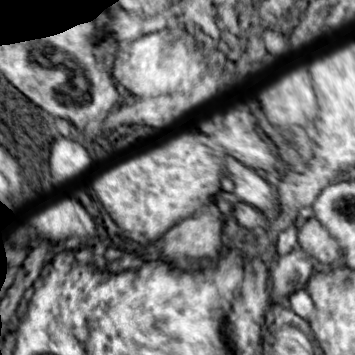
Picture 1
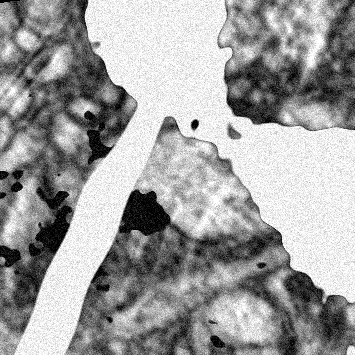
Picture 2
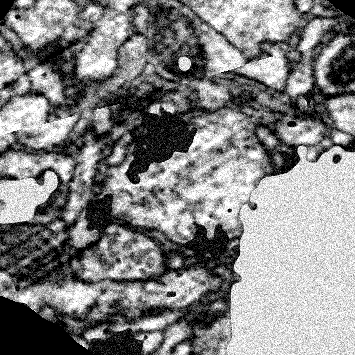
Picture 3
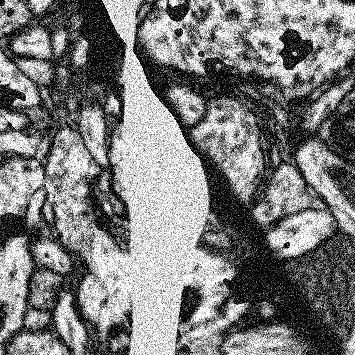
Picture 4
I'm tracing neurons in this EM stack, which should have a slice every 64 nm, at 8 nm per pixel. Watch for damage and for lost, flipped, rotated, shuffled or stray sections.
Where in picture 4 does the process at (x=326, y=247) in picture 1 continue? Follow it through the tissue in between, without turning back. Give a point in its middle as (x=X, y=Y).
(x=41, y=72)

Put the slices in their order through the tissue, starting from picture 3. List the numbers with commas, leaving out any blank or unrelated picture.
3, 2, 1, 4

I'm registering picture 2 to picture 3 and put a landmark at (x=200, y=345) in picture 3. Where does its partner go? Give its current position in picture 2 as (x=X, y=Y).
(x=323, y=56)

